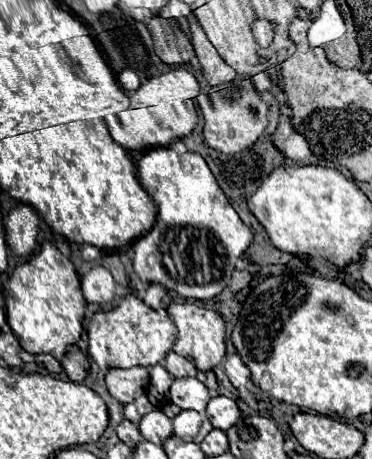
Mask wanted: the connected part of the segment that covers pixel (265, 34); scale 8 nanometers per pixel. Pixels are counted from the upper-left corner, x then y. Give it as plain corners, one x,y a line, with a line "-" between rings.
260,19
260,21
256,21
256,25
252,25
252,33
254,33
256,41
260,45
264,45
274,37
274,25
270,21
266,21
266,19

